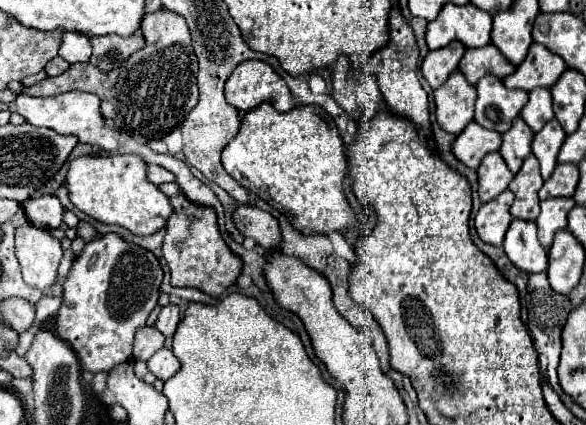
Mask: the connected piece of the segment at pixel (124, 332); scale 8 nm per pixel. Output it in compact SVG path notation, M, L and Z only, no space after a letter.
M119 234L97 236L87 242L81 254L75 258L65 284L63 284L63 304L57 316L57 336L73 346L73 352L79 358L81 370L89 372L109 372L117 362L131 360L131 344L137 328L145 326L149 312L157 306L159 286L163 280L163 270L153 252L123 240Z

